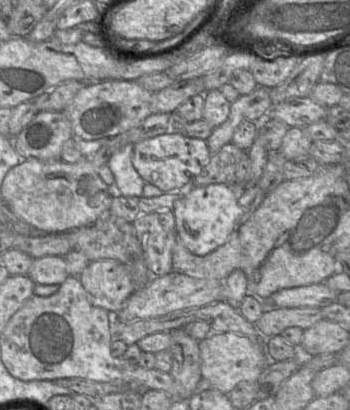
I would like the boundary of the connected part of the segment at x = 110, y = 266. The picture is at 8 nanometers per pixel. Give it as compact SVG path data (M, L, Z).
M114 259L91 261L78 277L91 301L111 314L120 311L128 298L135 292L127 267Z

